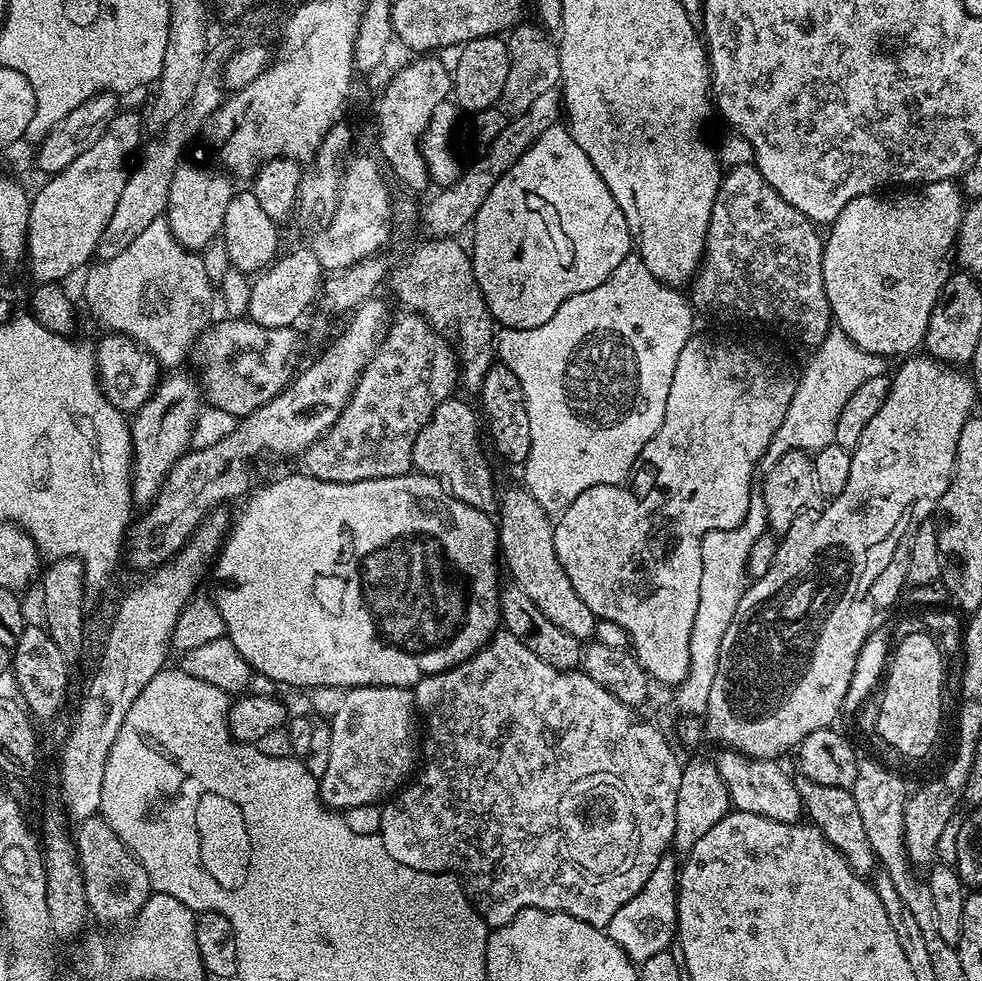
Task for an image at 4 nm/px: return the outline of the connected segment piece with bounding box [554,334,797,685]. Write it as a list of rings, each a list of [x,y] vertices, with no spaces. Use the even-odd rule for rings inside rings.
[[[693,334],[689,336],[686,346],[682,346],[682,354],[678,354],[678,366],[674,366],[674,378],[670,378],[670,394],[666,394],[666,414],[662,418],[662,426],[658,426],[658,430],[654,434],[654,438],[650,442],[646,442],[646,446],[642,450],[642,454],[636,459],[636,467],[629,475],[626,483],[623,486],[605,486],[603,488],[591,488],[582,493],[578,498],[574,498],[574,502],[569,508],[564,509],[559,513],[558,519],[554,524],[554,531],[556,534],[556,553],[558,554],[558,562],[562,562],[562,566],[566,570],[566,578],[570,578],[570,582],[574,586],[574,590],[580,592],[582,602],[586,602],[586,606],[590,606],[590,610],[598,618],[609,620],[610,622],[620,623],[628,632],[629,637],[636,642],[635,651],[640,654],[648,652],[648,660],[646,656],[646,667],[650,673],[653,681],[661,680],[664,684],[675,685],[677,682],[683,682],[686,674],[692,669],[692,616],[698,614],[698,586],[700,585],[700,538],[705,536],[713,528],[733,528],[738,526],[740,521],[746,518],[746,510],[748,509],[748,497],[750,489],[748,489],[748,479],[751,478],[755,472],[758,472],[758,465],[761,458],[764,456],[764,450],[770,446],[772,441],[772,433],[778,430],[780,425],[780,417],[786,414],[786,410],[790,406],[790,402],[796,393],[795,375],[791,376],[774,357],[768,352],[755,352],[752,348],[747,348],[744,344],[723,344],[720,340],[707,340],[704,336]]]

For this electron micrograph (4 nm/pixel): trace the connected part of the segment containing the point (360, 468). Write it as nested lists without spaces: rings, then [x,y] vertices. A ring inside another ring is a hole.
[[[404,310],[401,313],[401,316],[391,317],[384,339],[364,367],[364,373],[360,375],[356,389],[348,399],[338,422],[334,422],[329,432],[304,453],[303,471],[315,480],[345,484],[409,475],[413,471],[414,442],[422,426],[426,426],[426,422],[434,414],[434,410],[442,406],[442,402],[453,399],[455,392],[452,391],[458,388],[460,379],[460,366],[455,347],[441,333],[432,329],[417,312]]]

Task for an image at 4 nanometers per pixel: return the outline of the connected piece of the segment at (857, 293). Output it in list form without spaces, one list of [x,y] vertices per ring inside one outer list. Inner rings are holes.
[[[939,180],[913,187],[911,190],[900,190],[897,196],[884,196],[888,194],[873,194],[859,196],[854,202],[848,202],[842,208],[842,214],[827,229],[824,236],[824,253],[822,254],[822,282],[826,290],[826,298],[830,302],[830,310],[835,327],[845,332],[863,352],[875,356],[891,358],[891,356],[907,357],[915,353],[923,345],[924,336],[927,334],[927,324],[936,306],[941,303],[945,295],[944,287],[948,277],[954,272],[954,241],[956,233],[960,230],[960,223],[964,217],[966,197],[959,187],[951,180]]]

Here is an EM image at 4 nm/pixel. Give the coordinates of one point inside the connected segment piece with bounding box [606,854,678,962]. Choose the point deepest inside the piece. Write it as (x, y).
(655, 904)

